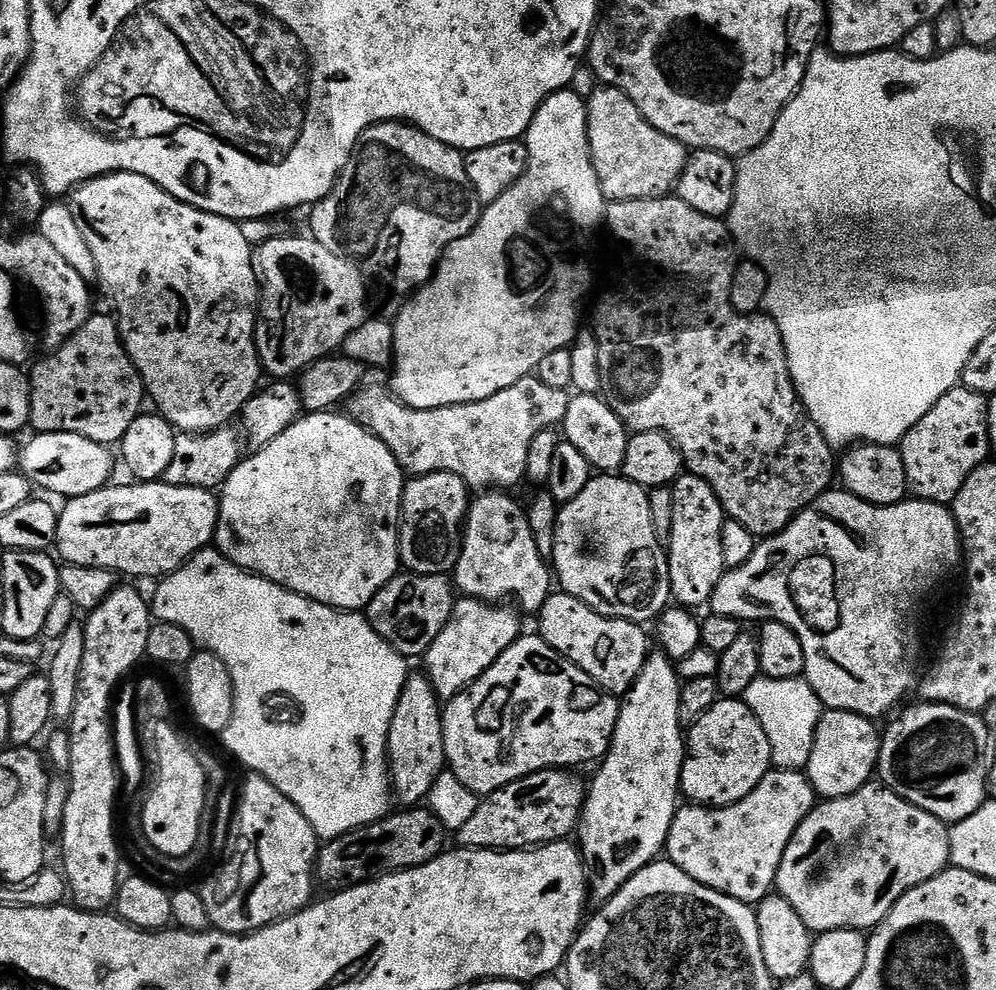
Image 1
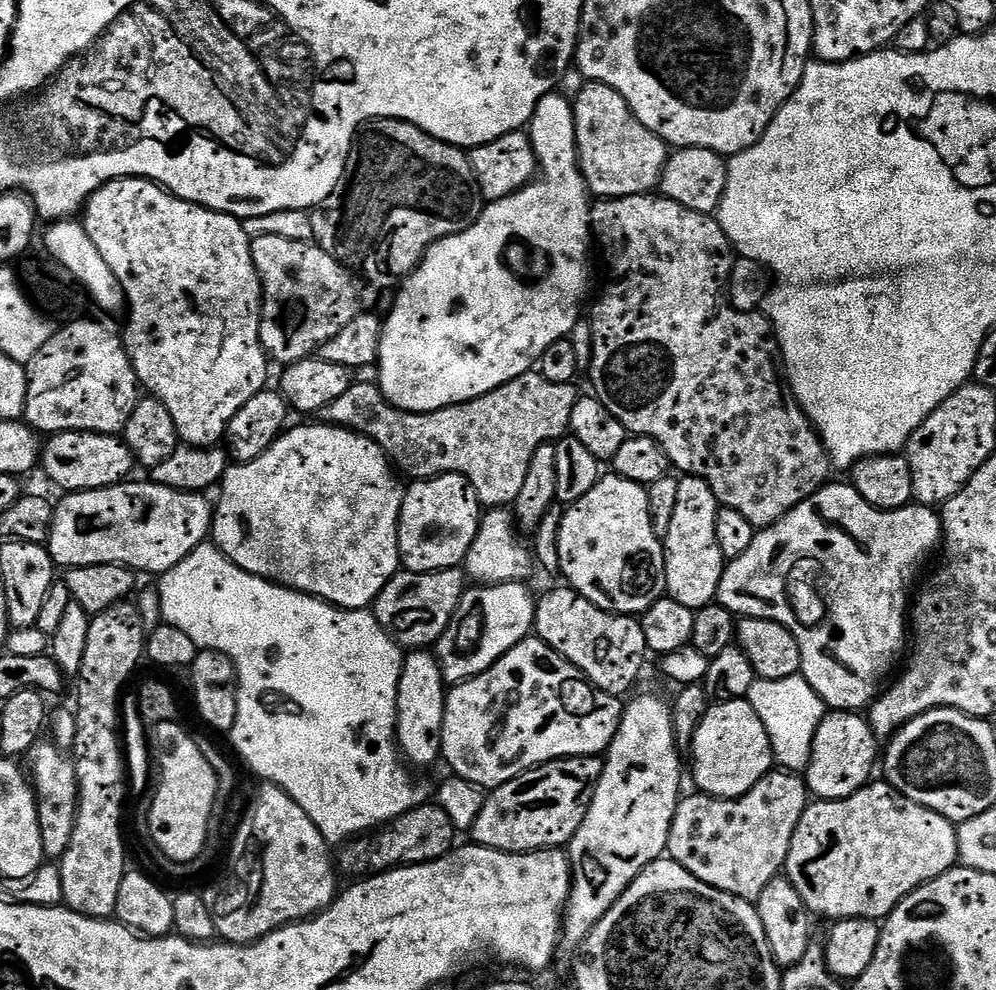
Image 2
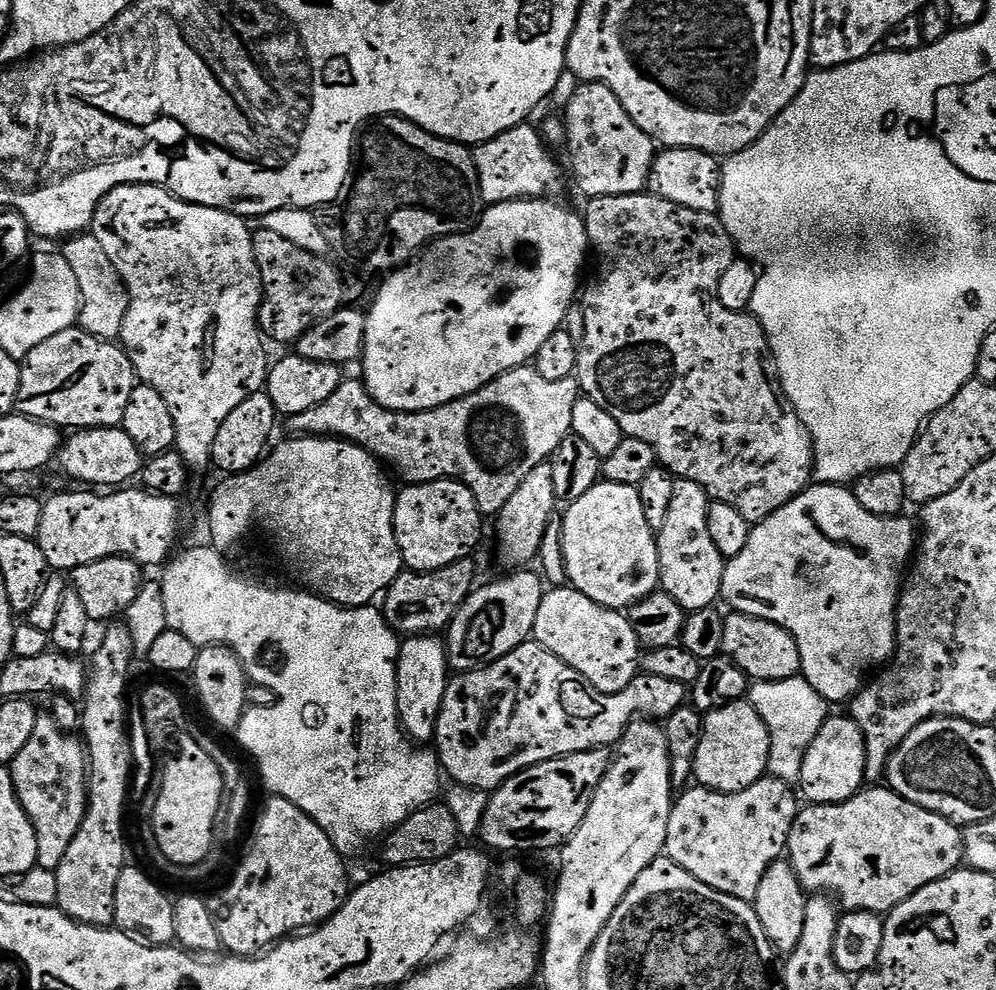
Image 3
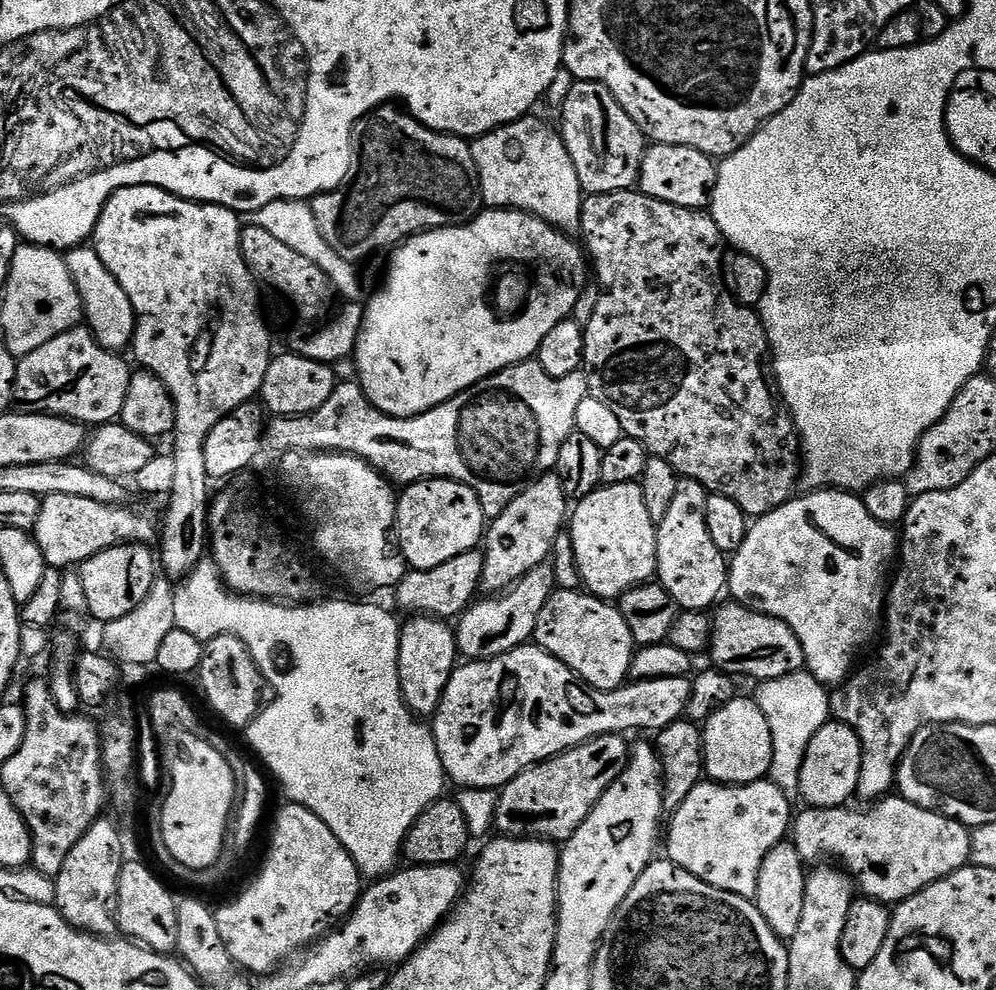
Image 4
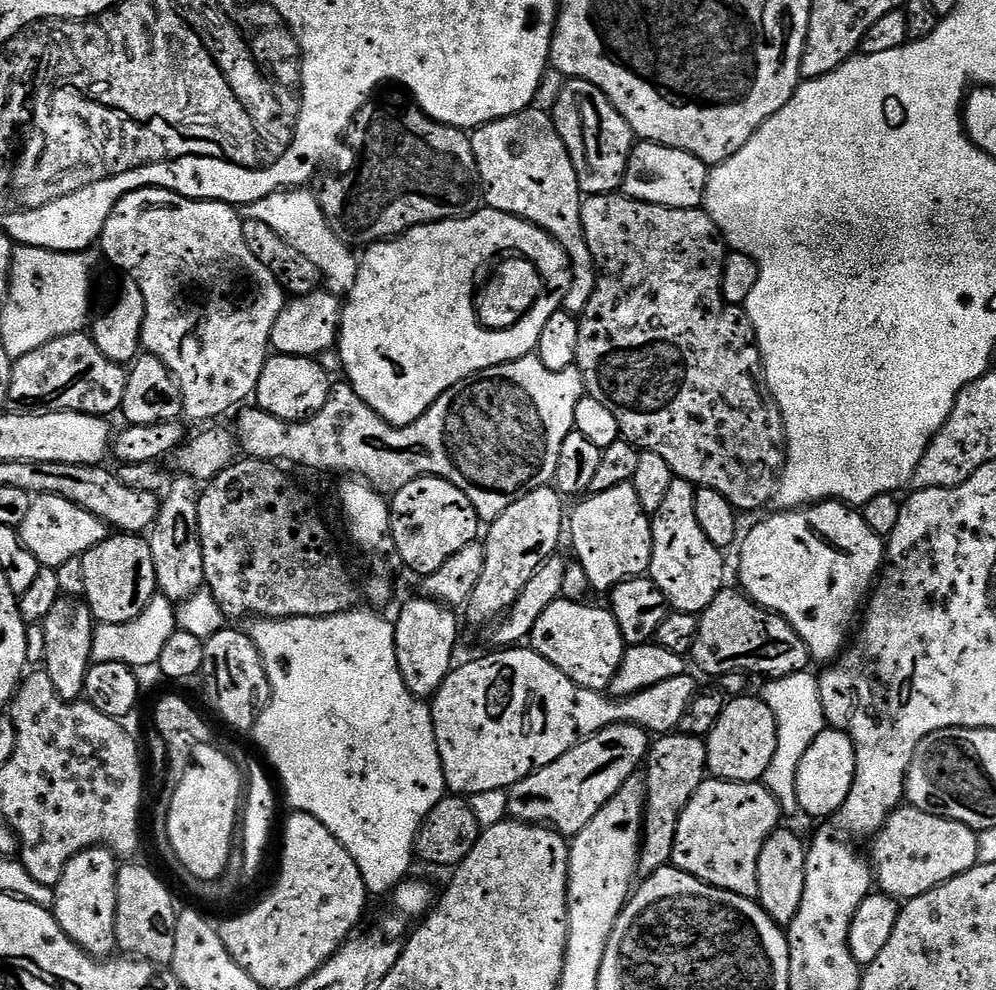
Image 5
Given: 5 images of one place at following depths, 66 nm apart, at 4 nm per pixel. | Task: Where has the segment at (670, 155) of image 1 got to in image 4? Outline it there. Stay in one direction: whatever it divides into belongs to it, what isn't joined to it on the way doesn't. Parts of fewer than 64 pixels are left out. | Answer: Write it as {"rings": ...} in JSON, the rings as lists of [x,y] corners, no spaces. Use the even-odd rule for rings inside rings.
{"rings":[[[576,80],[558,116],[560,137],[566,150],[570,150],[570,158],[578,170],[578,182],[587,195],[626,192],[637,187],[646,137],[606,86],[593,80]]]}

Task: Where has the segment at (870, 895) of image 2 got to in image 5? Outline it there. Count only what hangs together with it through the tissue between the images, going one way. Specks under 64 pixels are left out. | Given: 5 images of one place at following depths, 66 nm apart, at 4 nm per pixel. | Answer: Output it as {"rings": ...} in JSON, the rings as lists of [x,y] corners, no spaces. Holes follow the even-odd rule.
{"rings":[[[901,806],[893,812],[891,818],[884,823],[882,831],[876,833],[874,839],[871,841],[872,844],[872,856],[870,852],[870,863],[872,865],[872,871],[874,873],[875,883],[878,885],[879,891],[884,892],[887,896],[892,896],[895,900],[901,902],[907,902],[918,898],[922,894],[926,894],[930,890],[934,890],[938,886],[942,886],[946,882],[950,882],[954,878],[958,878],[962,874],[966,874],[970,869],[975,868],[980,855],[978,854],[978,842],[980,841],[977,829],[966,826],[962,822],[957,820],[947,820],[945,816],[935,816],[929,812],[924,812],[920,808],[914,808],[911,806]]]}

